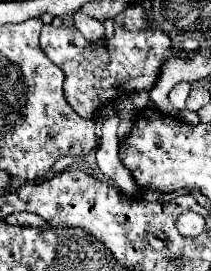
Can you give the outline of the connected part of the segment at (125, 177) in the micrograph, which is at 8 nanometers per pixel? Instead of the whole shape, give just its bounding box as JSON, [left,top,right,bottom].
[96,116,138,194]

